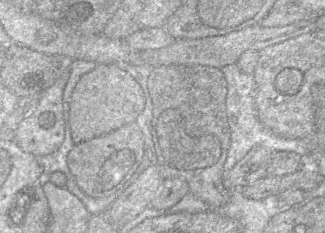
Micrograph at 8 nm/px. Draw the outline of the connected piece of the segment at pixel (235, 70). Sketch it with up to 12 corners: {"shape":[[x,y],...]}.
{"shape":[[223,66],[231,144],[228,173],[252,148],[294,152],[308,164],[309,140],[281,137],[257,117],[255,80]]}

